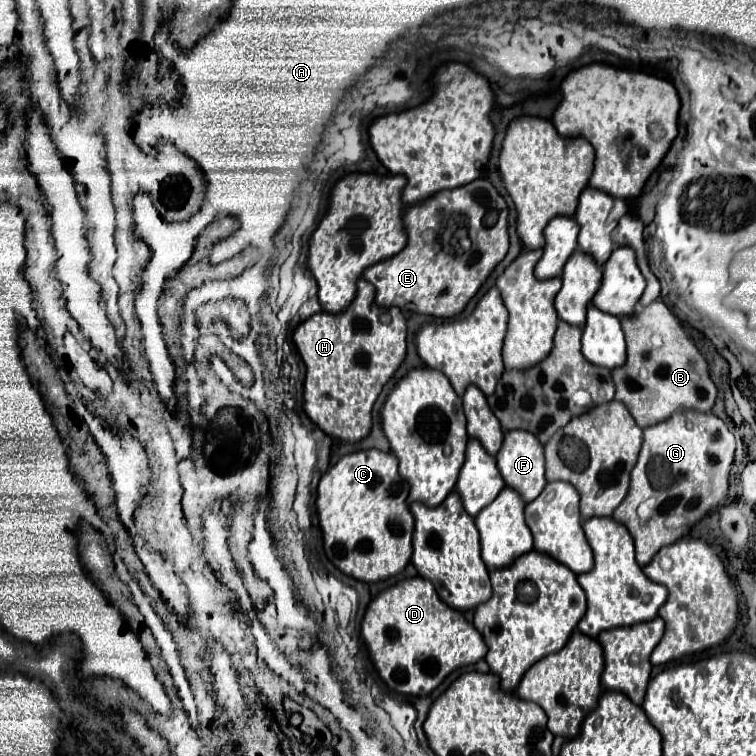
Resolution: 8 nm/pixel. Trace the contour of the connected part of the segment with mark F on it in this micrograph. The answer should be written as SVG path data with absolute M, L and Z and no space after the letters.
M512 431L504 435L504 445L496 455L504 483L518 491L526 503L534 501L544 485L544 451L532 433Z

